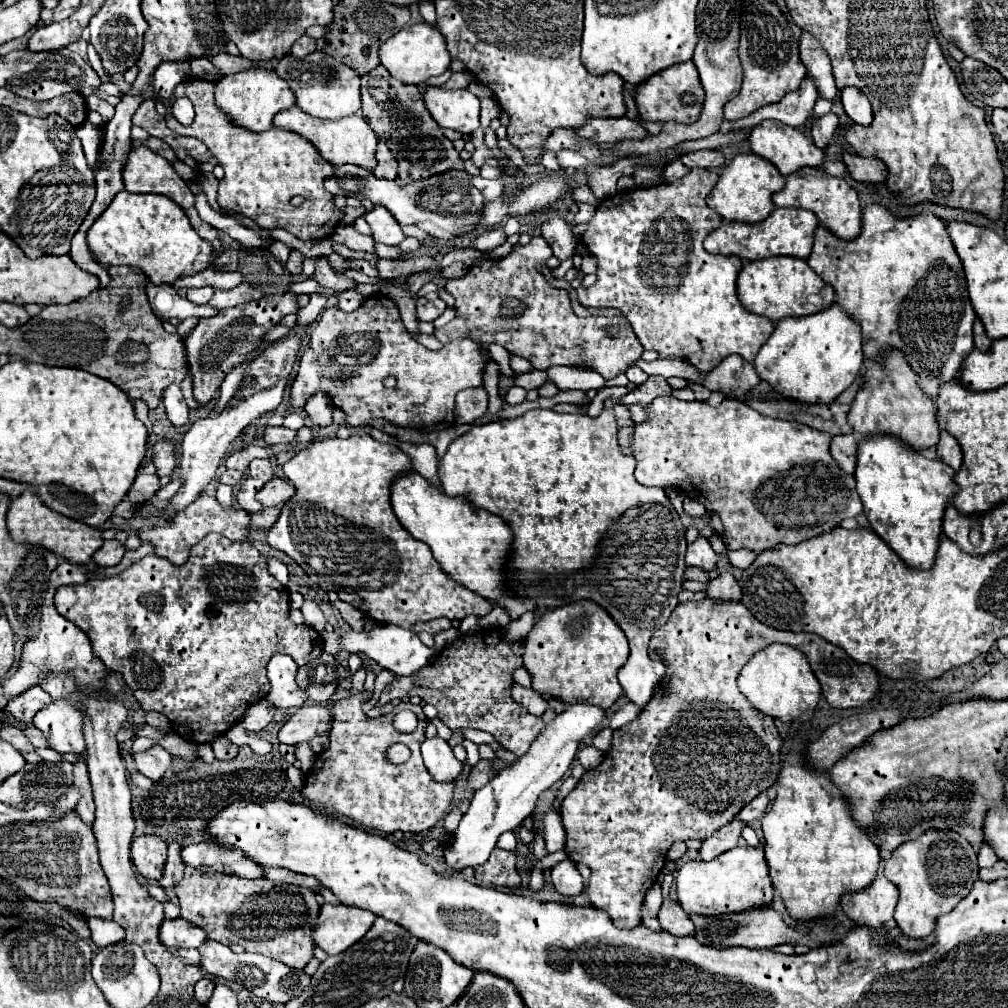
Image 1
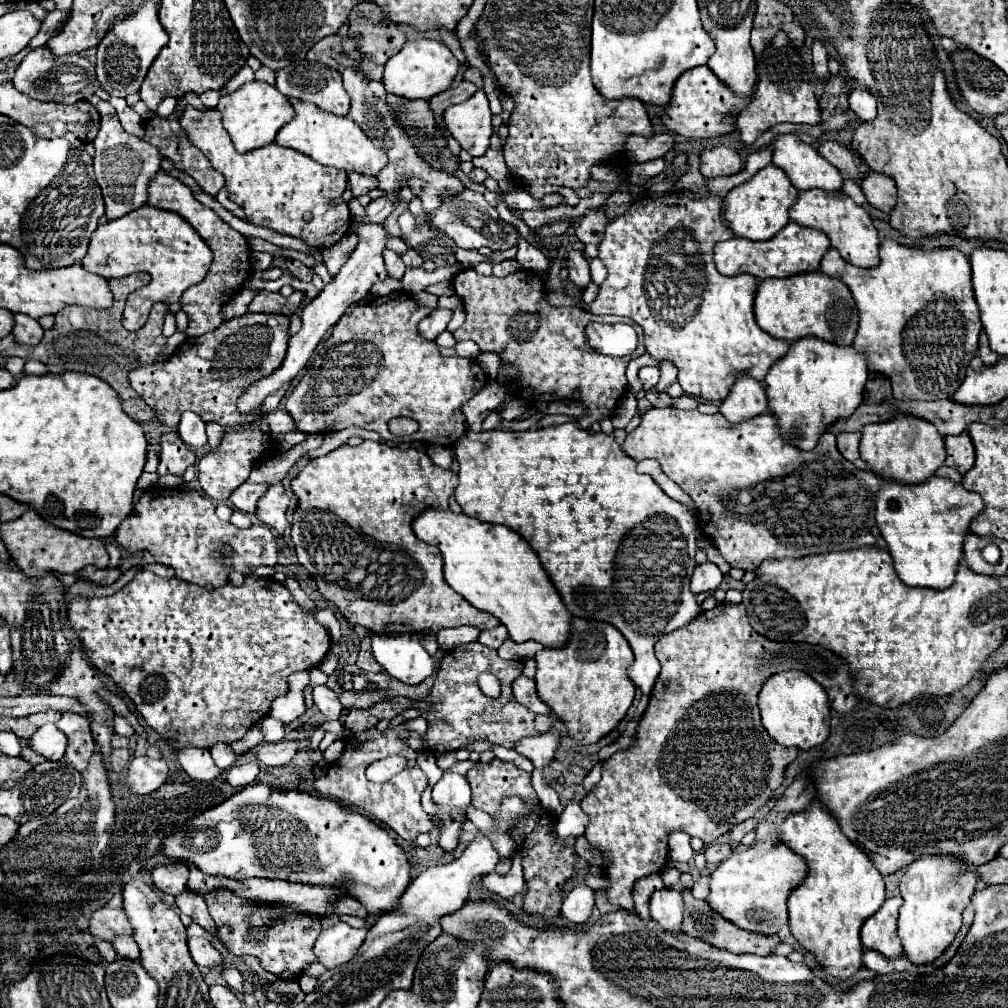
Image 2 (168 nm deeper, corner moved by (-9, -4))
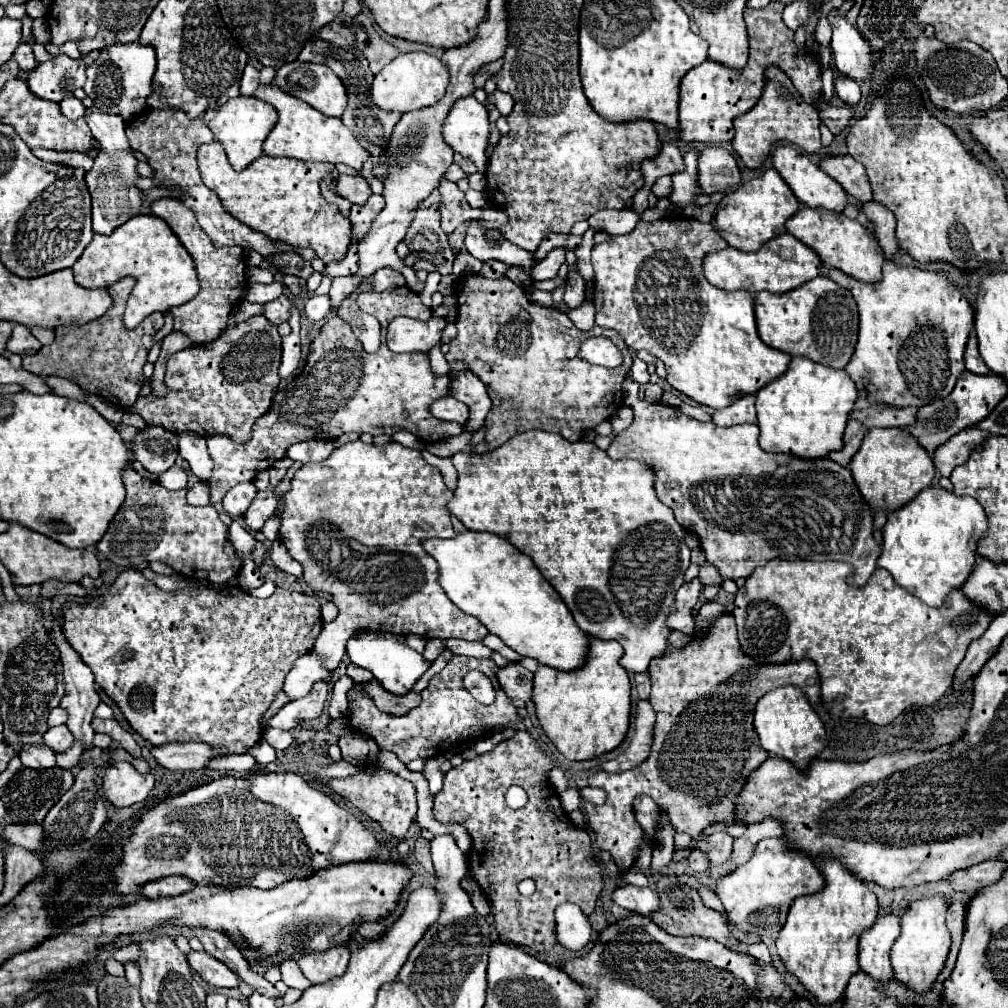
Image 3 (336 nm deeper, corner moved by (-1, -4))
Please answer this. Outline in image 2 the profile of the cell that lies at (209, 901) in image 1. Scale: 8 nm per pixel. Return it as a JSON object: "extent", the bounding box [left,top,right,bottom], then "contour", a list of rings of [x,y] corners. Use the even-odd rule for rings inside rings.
{"extent":[205,890,321,980],"contour":[[[219,890],[219,892],[207,894],[205,902],[209,906],[213,920],[217,922],[217,938],[227,948],[227,952],[231,952],[235,956],[251,954],[251,956],[259,958],[263,970],[273,972],[275,976],[279,976],[283,980],[297,978],[299,974],[303,974],[303,970],[309,964],[317,962],[315,954],[313,954],[313,944],[321,932],[321,922],[317,918],[291,916],[285,922],[277,922],[277,924],[265,928],[263,926],[263,906],[251,904],[251,902],[235,896],[233,892]]]}

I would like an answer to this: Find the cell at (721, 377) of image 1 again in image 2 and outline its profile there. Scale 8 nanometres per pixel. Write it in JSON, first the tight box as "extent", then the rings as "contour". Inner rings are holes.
{"extent":[719,378,767,424],"contour":[[[739,378],[731,390],[731,394],[719,406],[719,412],[731,424],[739,424],[751,420],[767,410],[767,396],[761,382],[751,378]]]}

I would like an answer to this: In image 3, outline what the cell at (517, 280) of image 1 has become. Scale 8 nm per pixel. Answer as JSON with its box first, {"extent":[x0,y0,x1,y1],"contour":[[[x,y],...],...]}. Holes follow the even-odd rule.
{"extent":[445,274,633,448],"contour":[[[465,274],[459,278],[455,286],[455,294],[459,304],[459,312],[455,320],[457,336],[449,342],[451,350],[445,354],[445,358],[447,362],[453,362],[453,360],[467,362],[469,370],[477,374],[481,382],[485,384],[489,398],[493,400],[493,410],[485,420],[485,426],[487,426],[485,440],[491,444],[491,448],[499,448],[515,434],[531,430],[531,428],[557,432],[563,438],[577,442],[581,440],[585,430],[593,430],[601,422],[609,420],[623,406],[623,380],[631,368],[633,356],[617,331],[598,325],[587,332],[579,330],[567,318],[567,314],[561,312],[559,308],[543,308],[533,304],[527,292],[515,282],[511,282],[507,276],[489,280],[481,274]],[[599,334],[611,336],[611,340],[621,350],[623,356],[621,366],[605,368],[605,366],[595,366],[577,358],[579,344],[585,338],[599,336]]]}

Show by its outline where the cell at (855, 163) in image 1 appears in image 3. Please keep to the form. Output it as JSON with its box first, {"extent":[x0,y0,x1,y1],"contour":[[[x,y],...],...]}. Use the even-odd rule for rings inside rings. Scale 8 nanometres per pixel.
{"extent":[861,200,899,258],"contour":[[[875,200],[861,204],[861,210],[875,224],[875,236],[877,236],[879,246],[883,248],[885,256],[893,258],[893,254],[899,252],[899,246],[895,240],[895,216],[893,216],[893,212]]]}

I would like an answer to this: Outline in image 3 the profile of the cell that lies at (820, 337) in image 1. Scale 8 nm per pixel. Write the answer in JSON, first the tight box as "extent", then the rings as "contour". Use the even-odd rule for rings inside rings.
{"extent":[755,356,857,458],"contour":[[[793,356],[783,376],[765,384],[755,396],[757,396],[757,424],[761,428],[759,444],[763,450],[789,452],[799,458],[821,458],[821,456],[827,456],[831,450],[843,448],[841,438],[845,432],[847,416],[853,410],[855,400],[857,400],[857,388],[845,370],[827,368],[805,356]]]}

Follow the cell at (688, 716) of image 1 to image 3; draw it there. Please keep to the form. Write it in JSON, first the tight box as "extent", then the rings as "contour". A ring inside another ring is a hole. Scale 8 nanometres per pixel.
{"extent":[581,614,821,872],"contour":[[[733,614],[715,618],[709,630],[695,634],[683,648],[667,642],[663,656],[649,664],[649,674],[649,702],[657,714],[649,758],[637,768],[619,774],[593,772],[589,786],[605,790],[607,800],[603,806],[583,800],[581,808],[587,814],[587,826],[593,832],[595,846],[607,850],[621,872],[627,872],[635,864],[645,838],[633,812],[633,800],[637,796],[647,794],[653,798],[669,816],[673,830],[685,832],[693,840],[711,824],[735,822],[737,798],[749,774],[769,758],[769,752],[759,744],[751,720],[759,696],[777,686],[795,684],[813,706],[821,702],[821,680],[815,662],[805,658],[785,664],[759,664],[739,648]]]}

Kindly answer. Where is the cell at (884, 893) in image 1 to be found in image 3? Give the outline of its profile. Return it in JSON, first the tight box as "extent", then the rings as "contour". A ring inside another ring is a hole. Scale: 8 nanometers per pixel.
{"extent":[859,914,899,980],"contour":[[[883,914],[871,928],[863,930],[859,938],[859,964],[863,972],[877,980],[891,980],[889,950],[899,930],[899,916],[895,914]]]}

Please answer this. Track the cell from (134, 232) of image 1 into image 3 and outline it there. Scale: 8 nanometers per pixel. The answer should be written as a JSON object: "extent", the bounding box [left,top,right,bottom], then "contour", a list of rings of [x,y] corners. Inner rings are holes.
{"extent":[73,214,199,328],"contour":[[[137,214],[115,228],[115,234],[95,234],[91,244],[83,250],[83,256],[73,264],[75,282],[85,288],[107,288],[123,276],[135,276],[137,284],[127,300],[123,314],[125,328],[135,328],[151,312],[165,312],[179,306],[199,292],[199,278],[191,254],[183,248],[175,232],[153,214]]]}

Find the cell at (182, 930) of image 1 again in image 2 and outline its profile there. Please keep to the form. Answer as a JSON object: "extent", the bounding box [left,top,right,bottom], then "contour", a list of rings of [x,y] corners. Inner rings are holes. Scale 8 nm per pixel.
{"extent":[189,938,223,968],"contour":[[[189,938],[189,950],[197,966],[215,968],[215,966],[221,966],[223,962],[221,952],[207,938]]]}

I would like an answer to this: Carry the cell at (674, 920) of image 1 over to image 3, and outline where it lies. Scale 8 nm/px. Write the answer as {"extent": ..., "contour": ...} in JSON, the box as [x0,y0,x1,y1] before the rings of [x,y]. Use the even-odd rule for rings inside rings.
{"extent":[611,886,659,916],"contour":[[[639,886],[616,888],[613,894],[611,894],[611,898],[619,906],[623,906],[623,908],[635,912],[635,914],[643,914],[643,916],[649,916],[649,914],[653,914],[659,908],[657,892],[653,892],[647,886],[645,888],[639,888]]]}

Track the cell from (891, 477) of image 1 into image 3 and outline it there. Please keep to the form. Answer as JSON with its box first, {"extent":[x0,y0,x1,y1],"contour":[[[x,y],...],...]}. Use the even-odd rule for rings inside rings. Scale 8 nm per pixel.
{"extent":[877,486,987,606],"contour":[[[929,486],[905,506],[887,512],[887,522],[881,530],[883,552],[877,564],[925,604],[941,606],[945,596],[967,580],[977,558],[977,540],[985,530],[987,516],[975,498]]]}

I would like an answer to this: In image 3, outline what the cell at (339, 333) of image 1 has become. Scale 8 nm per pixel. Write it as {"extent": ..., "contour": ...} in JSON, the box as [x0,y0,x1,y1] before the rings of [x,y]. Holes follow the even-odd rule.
{"extent":[207,286,463,504],"contour":[[[405,286],[383,292],[359,292],[357,304],[361,312],[373,314],[381,322],[381,348],[375,354],[367,354],[363,344],[355,338],[351,326],[341,316],[335,314],[329,318],[321,334],[313,340],[301,374],[279,384],[271,410],[255,420],[247,442],[235,442],[229,436],[207,438],[209,456],[213,460],[213,472],[207,480],[211,504],[219,504],[225,492],[235,484],[251,482],[257,472],[271,468],[263,466],[265,460],[285,458],[287,446],[295,442],[325,438],[335,440],[345,432],[393,436],[403,428],[423,442],[439,442],[463,432],[461,424],[437,420],[429,410],[433,400],[451,392],[451,376],[435,376],[427,354],[393,354],[385,342],[387,326],[395,316],[429,318],[431,310],[423,306],[419,296]]]}

